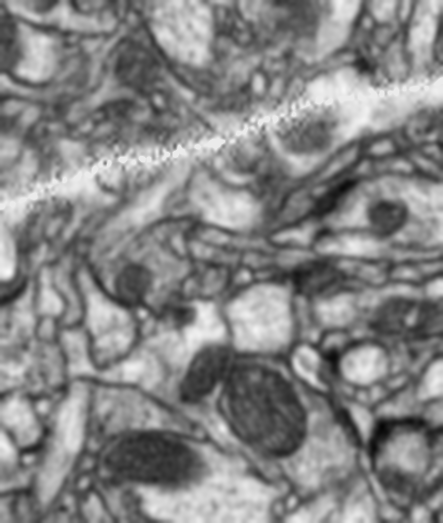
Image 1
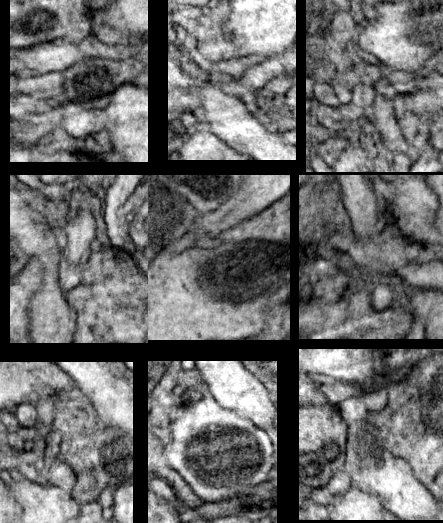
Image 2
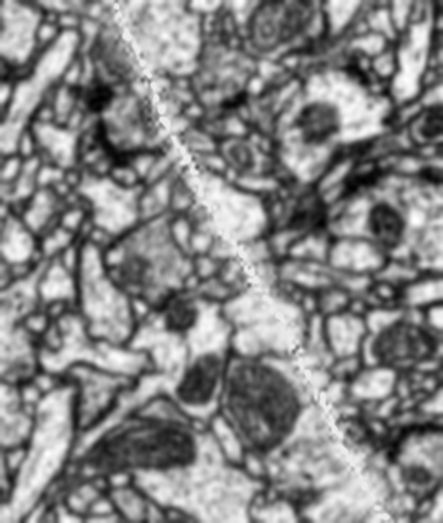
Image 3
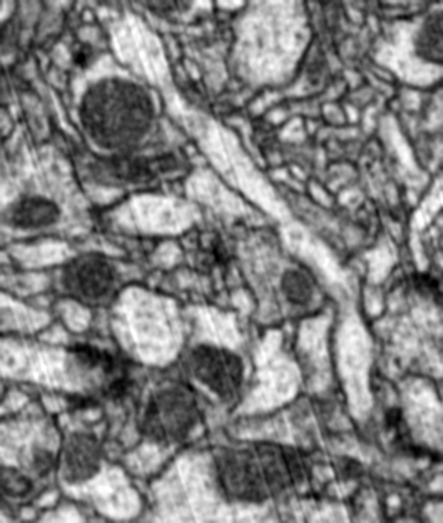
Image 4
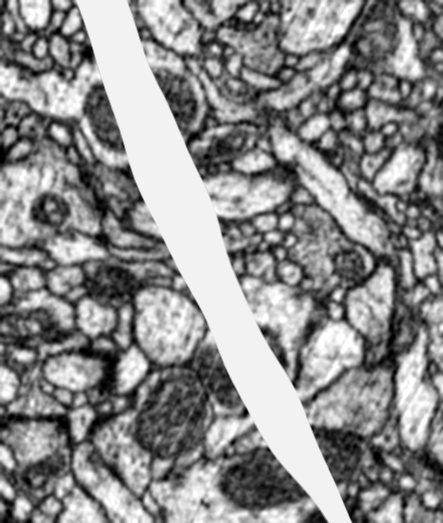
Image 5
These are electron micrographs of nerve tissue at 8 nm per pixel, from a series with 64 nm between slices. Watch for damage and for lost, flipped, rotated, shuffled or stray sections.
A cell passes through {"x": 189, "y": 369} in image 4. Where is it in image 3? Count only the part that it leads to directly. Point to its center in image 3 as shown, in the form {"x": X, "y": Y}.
{"x": 188, "y": 343}

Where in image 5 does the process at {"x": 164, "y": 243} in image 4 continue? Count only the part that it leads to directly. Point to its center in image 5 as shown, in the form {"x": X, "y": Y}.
{"x": 231, "y": 242}

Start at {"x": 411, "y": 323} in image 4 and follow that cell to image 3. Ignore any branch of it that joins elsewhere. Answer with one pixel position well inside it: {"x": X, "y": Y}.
{"x": 5, "y": 351}

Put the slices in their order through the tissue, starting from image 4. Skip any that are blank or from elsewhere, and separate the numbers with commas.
4, 2, 5, 1, 3

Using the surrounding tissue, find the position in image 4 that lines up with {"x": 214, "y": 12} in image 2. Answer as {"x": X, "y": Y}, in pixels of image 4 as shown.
{"x": 219, "y": 43}

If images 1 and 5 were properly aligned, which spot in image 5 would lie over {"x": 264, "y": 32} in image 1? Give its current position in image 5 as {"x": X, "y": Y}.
{"x": 225, "y": 15}

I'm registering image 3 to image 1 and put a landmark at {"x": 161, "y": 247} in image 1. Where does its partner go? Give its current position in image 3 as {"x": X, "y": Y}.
{"x": 166, "y": 240}

